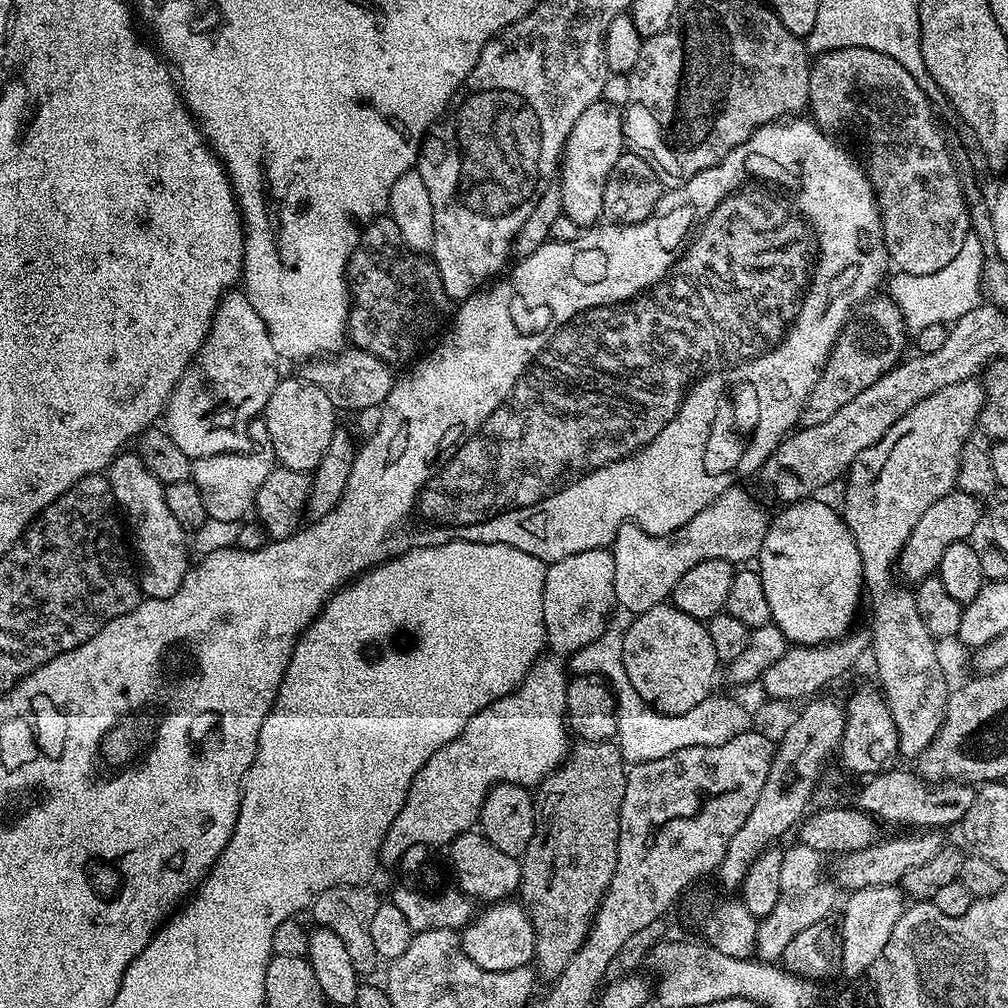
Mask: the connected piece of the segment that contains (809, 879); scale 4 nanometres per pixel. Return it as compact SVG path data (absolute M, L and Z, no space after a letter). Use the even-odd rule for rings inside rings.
M802 843L793 844L793 848L783 849L782 890L778 904L756 926L754 952L759 959L765 962L779 961L783 957L786 946L790 946L790 941L797 934L802 934L802 930L814 926L814 922L829 919L833 915L832 907L836 904L837 885L833 883L830 876L824 873L826 856Z

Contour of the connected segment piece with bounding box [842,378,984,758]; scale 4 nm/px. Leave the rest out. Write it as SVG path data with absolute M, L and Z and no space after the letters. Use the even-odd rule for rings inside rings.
M976 378L954 382L954 386L946 386L938 390L938 394L930 394L930 398L922 398L922 402L918 402L914 410L898 418L898 422L894 422L894 426L886 430L884 437L874 442L874 446L862 450L862 454L854 458L843 481L842 515L862 558L867 599L872 599L870 656L876 659L876 672L880 675L878 688L894 718L901 757L918 758L926 750L926 746L934 742L948 713L950 683L944 677L944 668L940 665L940 652L936 649L938 641L930 634L930 630L926 630L926 622L922 622L922 614L918 614L915 595L898 579L900 555L910 538L910 532L918 523L918 518L922 518L922 514L926 514L926 509L934 506L938 498L956 488L960 455L965 444L973 439L972 431L977 431L983 405L984 386Z

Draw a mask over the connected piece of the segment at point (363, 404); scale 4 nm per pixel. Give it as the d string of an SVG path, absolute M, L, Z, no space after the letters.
M355 346L329 355L327 358L301 363L299 368L299 375L303 379L314 382L314 386L326 390L330 402L337 410L344 411L345 408L348 412L360 412L363 408L379 409L398 379L397 373L392 373L395 372L393 365Z

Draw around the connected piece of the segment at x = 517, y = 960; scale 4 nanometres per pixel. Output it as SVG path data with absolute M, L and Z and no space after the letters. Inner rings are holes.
M509 898L487 905L484 913L477 915L467 928L460 932L462 950L466 950L466 958L474 962L474 966L482 966L482 970L505 972L529 967L533 963L534 926L523 903Z

